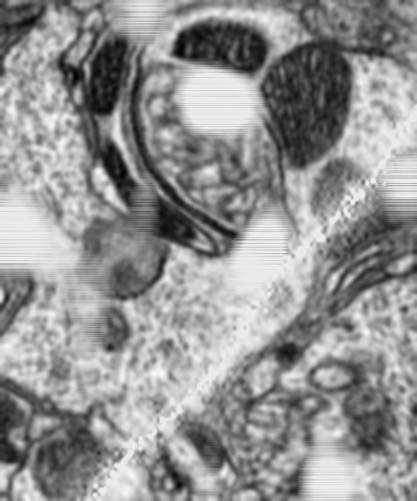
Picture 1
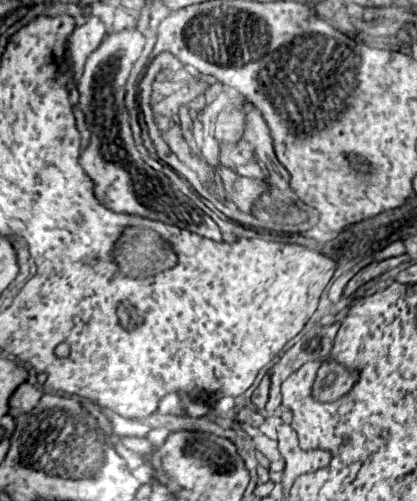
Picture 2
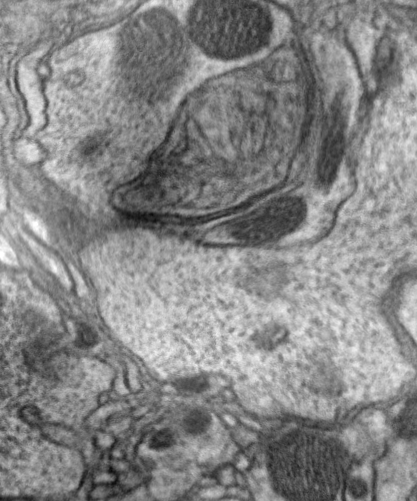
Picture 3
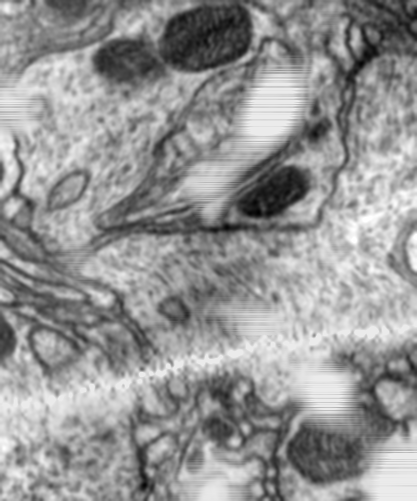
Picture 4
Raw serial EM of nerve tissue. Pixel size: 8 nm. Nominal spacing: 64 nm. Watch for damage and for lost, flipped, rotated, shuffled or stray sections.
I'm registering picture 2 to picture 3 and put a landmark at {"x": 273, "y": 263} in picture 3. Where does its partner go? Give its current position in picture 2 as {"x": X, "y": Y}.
{"x": 146, "y": 240}

